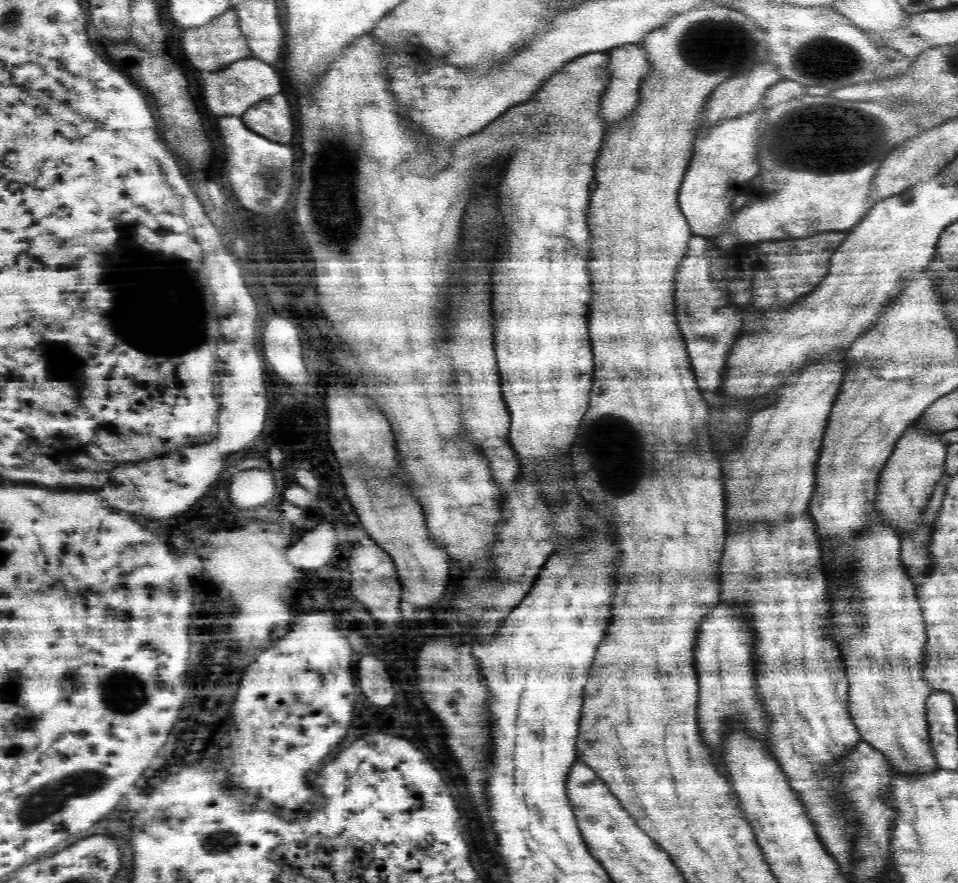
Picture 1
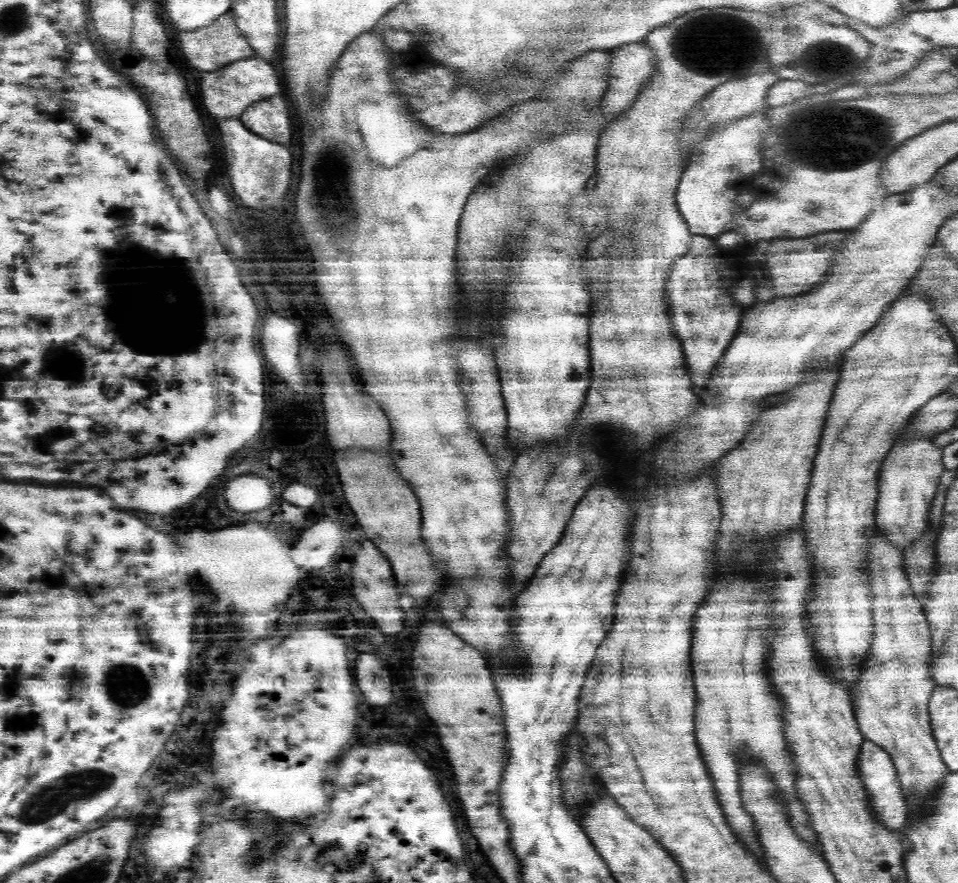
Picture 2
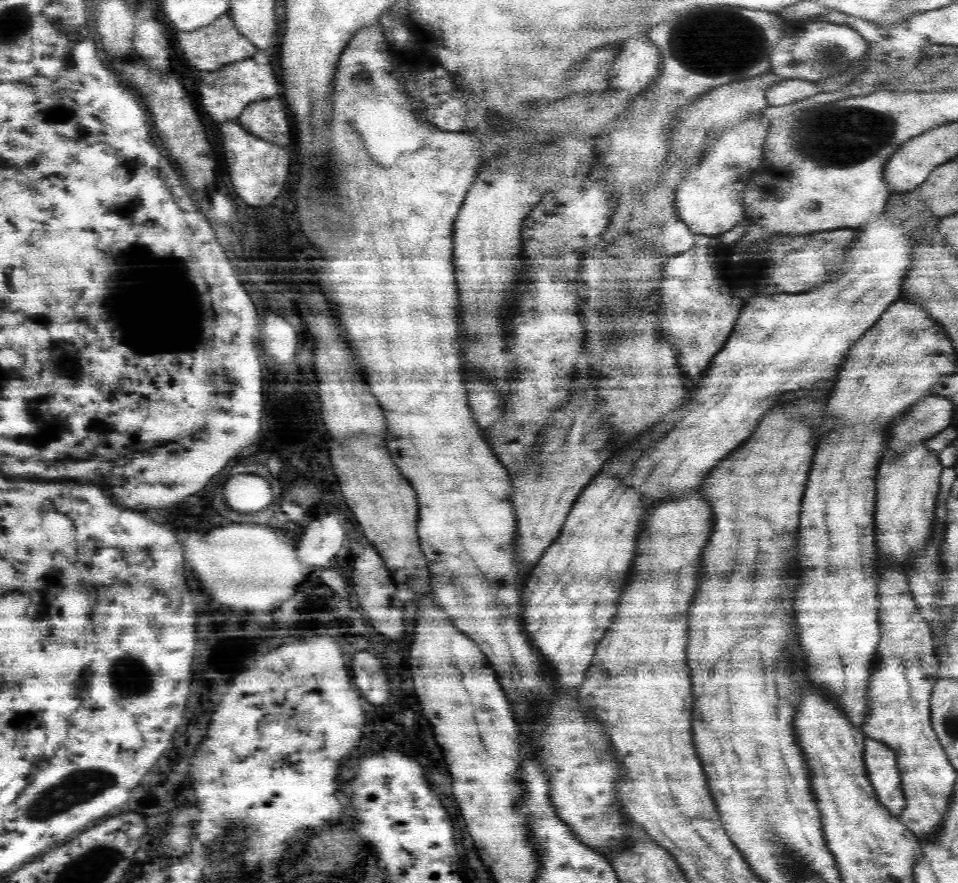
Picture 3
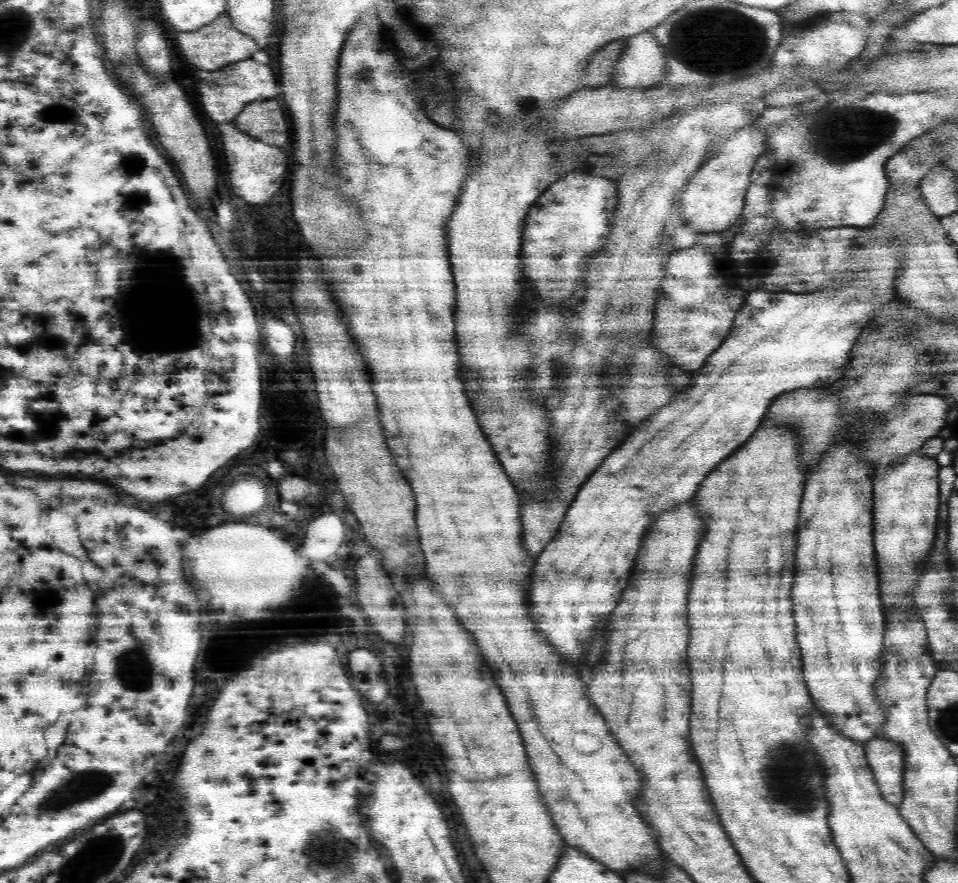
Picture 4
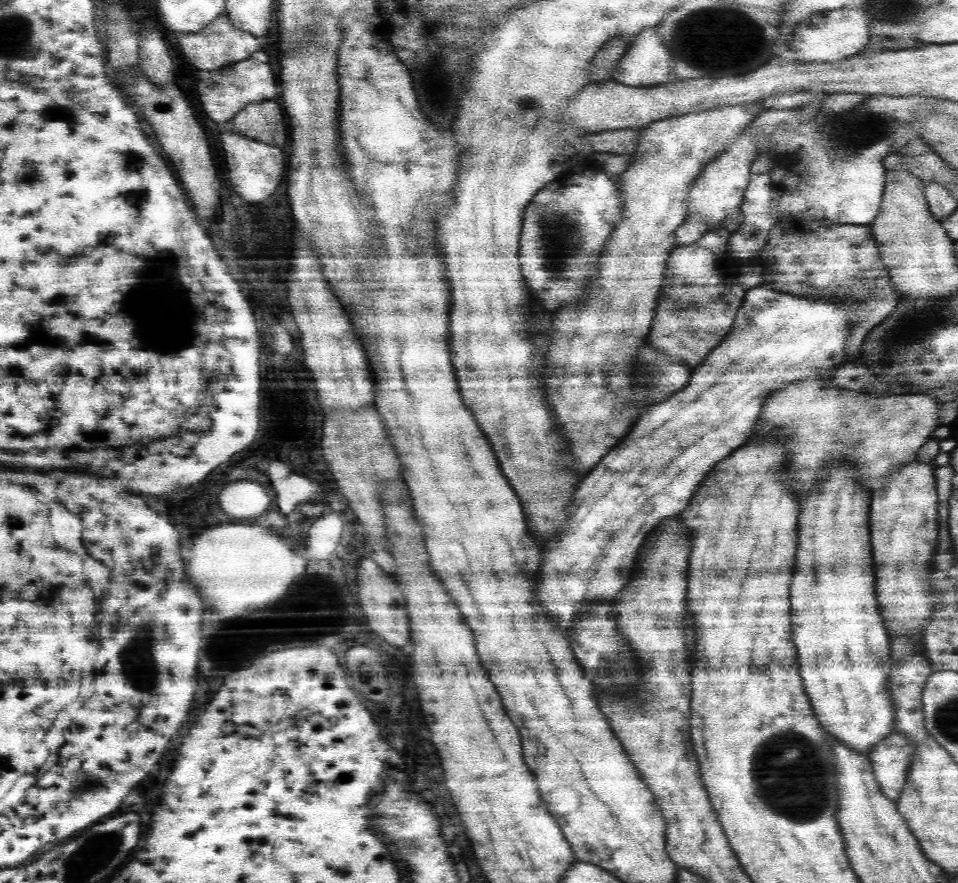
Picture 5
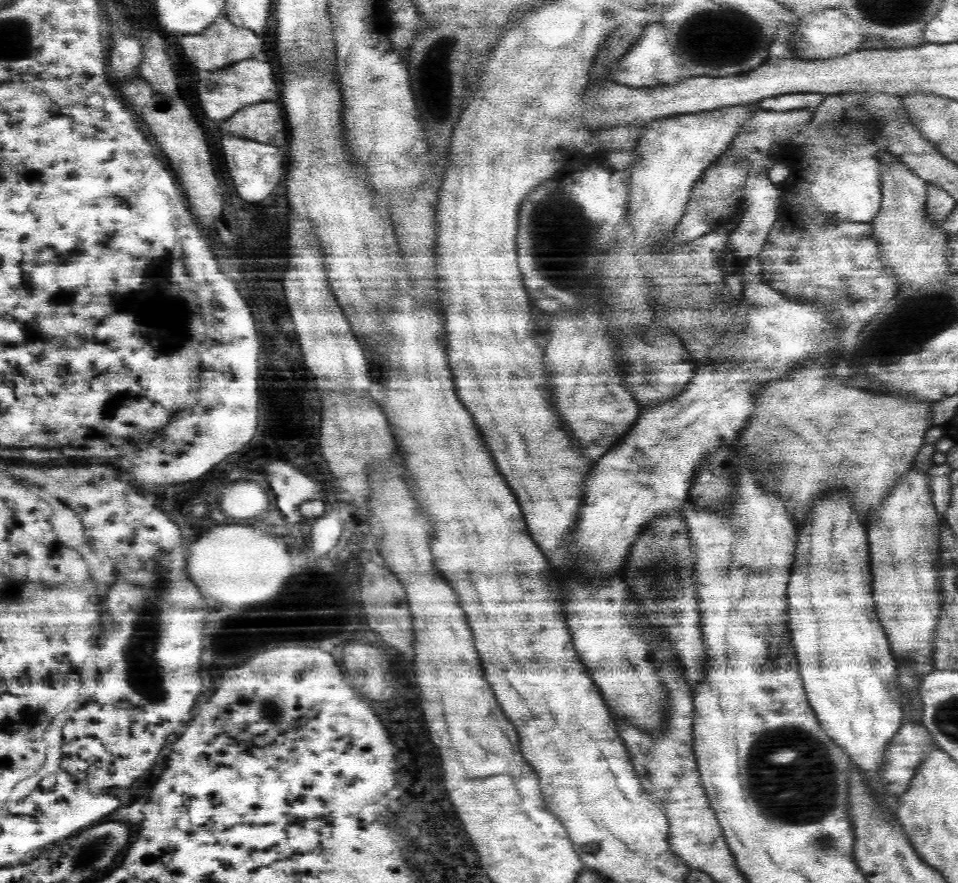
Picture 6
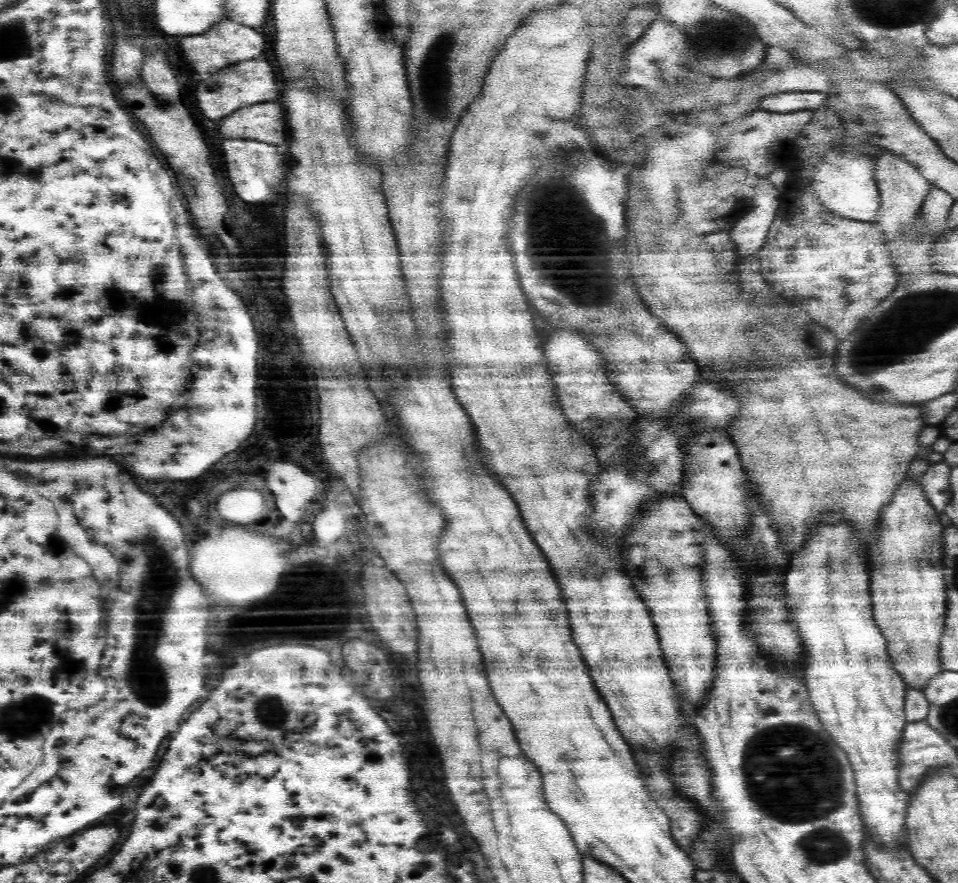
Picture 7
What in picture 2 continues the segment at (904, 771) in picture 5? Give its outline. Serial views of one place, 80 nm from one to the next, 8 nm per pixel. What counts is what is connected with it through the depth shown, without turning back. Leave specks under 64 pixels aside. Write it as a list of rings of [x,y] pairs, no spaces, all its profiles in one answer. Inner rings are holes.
[[[865,738],[858,756],[858,769],[859,779],[863,781],[863,787],[866,788],[868,798],[872,802],[872,809],[879,814],[880,821],[884,822],[884,826],[888,826],[888,829],[902,830],[910,811],[890,753],[886,749],[880,748],[880,745]]]

